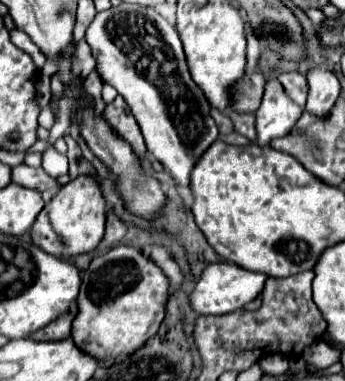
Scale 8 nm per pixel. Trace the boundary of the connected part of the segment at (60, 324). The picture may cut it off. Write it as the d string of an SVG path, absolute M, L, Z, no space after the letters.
M72 309L68 315L60 315L60 319L56 319L56 323L50 323L48 327L36 331L36 335L32 335L34 341L60 341L70 337L70 327L72 327L72 319L76 315L76 309Z

